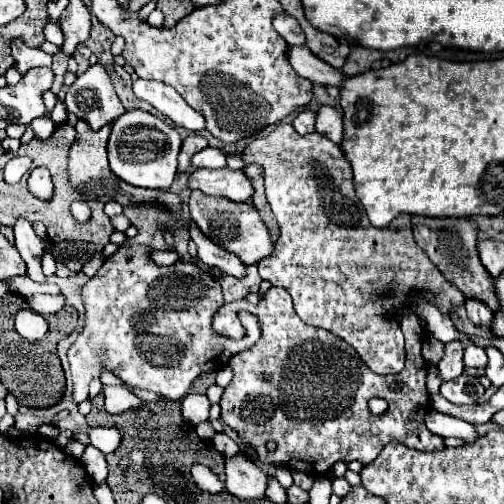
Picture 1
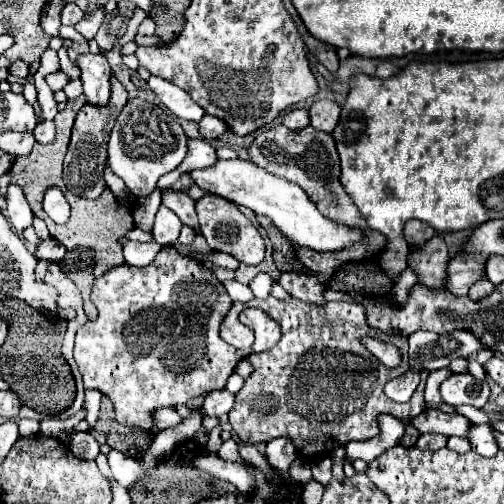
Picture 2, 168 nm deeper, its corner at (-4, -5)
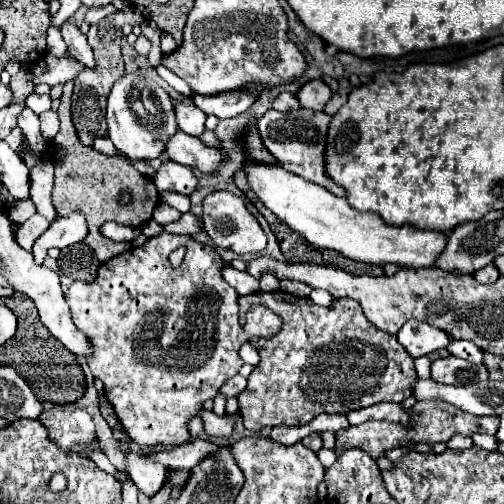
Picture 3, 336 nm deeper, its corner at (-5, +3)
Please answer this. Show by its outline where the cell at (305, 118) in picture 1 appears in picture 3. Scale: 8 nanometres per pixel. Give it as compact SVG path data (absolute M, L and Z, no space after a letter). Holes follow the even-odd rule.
M280 92L280 94L276 96L276 100L272 102L272 108L280 110L280 112L288 112L288 110L298 110L300 104L298 104L298 100L296 100L294 94L290 94L290 92Z

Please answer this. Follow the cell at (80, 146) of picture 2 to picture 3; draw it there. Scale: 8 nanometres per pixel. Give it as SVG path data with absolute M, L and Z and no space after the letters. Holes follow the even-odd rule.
M124 8L118 14L112 14L104 20L100 20L98 24L90 26L88 32L88 42L94 50L94 60L96 60L96 68L82 68L78 72L78 76L74 78L74 94L72 94L72 122L78 130L78 136L84 144L92 144L92 138L96 136L106 136L106 116L104 116L104 108L106 108L106 96L112 88L112 84L124 74L124 60L120 54L120 40L122 40L122 30L120 26L126 22L142 22L142 14L136 8Z

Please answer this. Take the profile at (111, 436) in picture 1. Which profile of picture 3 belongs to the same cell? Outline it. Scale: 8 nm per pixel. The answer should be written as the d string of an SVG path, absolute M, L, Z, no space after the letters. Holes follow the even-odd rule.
M138 450L128 452L126 462L128 462L128 474L134 480L138 492L152 498L162 488L166 480L166 470L156 462L148 462L146 456L142 456L142 452Z

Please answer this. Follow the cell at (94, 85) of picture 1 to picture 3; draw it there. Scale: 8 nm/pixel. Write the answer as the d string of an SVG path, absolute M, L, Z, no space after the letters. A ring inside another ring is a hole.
M66 20L62 22L62 36L68 44L68 52L78 60L82 62L84 66L88 68L94 68L96 62L94 62L94 56L92 56L92 48L88 46L88 40L86 40L86 34L80 32L80 28L72 22L72 20Z

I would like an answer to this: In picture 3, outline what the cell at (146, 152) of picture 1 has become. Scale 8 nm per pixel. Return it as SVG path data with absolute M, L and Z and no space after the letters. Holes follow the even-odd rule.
M126 72L120 76L120 80L116 80L116 86L112 86L106 102L108 138L132 160L152 160L160 156L168 138L178 130L172 98L160 84L146 80L140 74Z

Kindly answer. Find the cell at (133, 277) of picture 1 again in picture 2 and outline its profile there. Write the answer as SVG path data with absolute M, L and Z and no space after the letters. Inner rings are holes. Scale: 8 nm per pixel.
M163 248L157 258L143 268L129 264L111 268L93 282L91 302L99 314L95 320L89 320L79 328L73 352L83 376L83 384L85 388L95 388L109 396L119 424L139 426L143 430L153 428L151 412L155 408L185 404L189 398L205 396L211 390L225 388L225 382L235 372L239 360L253 352L265 352L273 348L281 338L279 324L275 324L275 320L271 320L263 310L255 310L255 322L249 322L249 328L255 332L255 346L251 350L237 350L221 340L219 324L233 302L223 284L215 278L213 270L193 258L179 254L175 248Z

